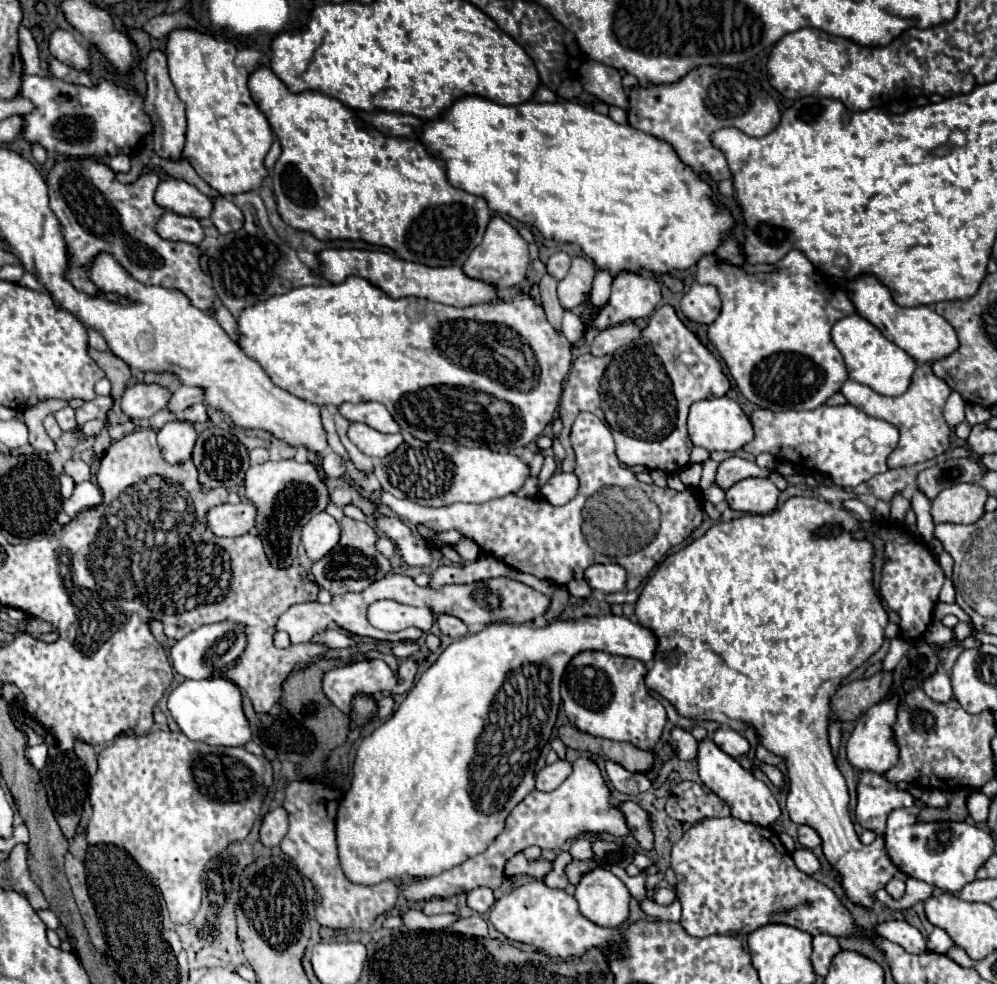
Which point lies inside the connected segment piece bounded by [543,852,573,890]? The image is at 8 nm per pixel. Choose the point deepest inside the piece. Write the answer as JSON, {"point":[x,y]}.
{"point":[556,878]}

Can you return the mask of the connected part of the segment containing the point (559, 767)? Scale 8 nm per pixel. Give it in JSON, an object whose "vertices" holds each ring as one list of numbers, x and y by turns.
{"vertices":[[557,760,545,768,539,770,537,774,537,790,541,792,551,792,555,790,557,786,563,784,563,780,573,772,573,766,571,762,567,760]]}

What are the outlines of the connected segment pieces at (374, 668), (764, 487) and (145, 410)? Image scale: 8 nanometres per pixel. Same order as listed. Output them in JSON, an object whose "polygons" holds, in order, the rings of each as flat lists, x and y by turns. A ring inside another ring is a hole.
{"polygons":[[[407,658,407,660,403,660,399,664,397,674,383,660,361,660,361,662,347,664,343,668,329,670,323,676,323,692,327,694,327,698,339,710,349,714,349,706,351,706,351,700,353,700,355,694,375,694,375,692,381,692,381,690,387,690,391,694,405,694,405,692,409,692,411,686,413,686,415,672,417,672,417,660,411,660,411,658]],[[745,478,725,492,733,510,749,514,767,514,777,506,779,488,769,478]],[[137,382,125,390,121,408,133,420,151,418,155,412,167,406,169,396,171,396,171,390,161,384]]]}

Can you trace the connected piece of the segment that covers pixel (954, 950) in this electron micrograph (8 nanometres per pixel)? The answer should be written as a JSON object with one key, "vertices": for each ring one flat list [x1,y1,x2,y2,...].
{"vertices":[[953,944,951,948,949,948,949,952,947,952,947,956,951,958,951,960,955,960,959,966,965,966,965,968,971,968,975,962,967,956,967,952,963,950,963,948,959,948,957,944]]}

